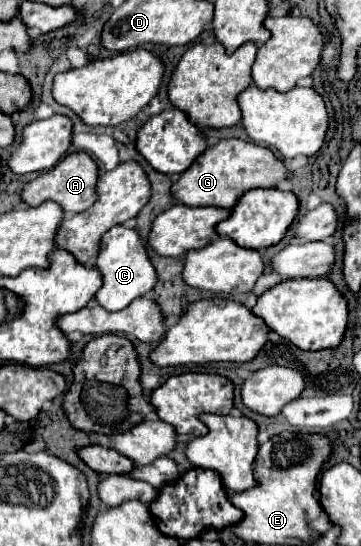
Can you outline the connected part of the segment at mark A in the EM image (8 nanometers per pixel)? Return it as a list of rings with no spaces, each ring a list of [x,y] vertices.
[[[73,151],[67,157],[63,157],[53,169],[45,171],[37,179],[29,181],[25,185],[21,197],[31,207],[41,205],[43,201],[51,199],[51,201],[57,201],[67,215],[75,215],[75,213],[85,211],[97,199],[97,177],[99,177],[99,169],[97,169],[95,161],[83,151]]]

